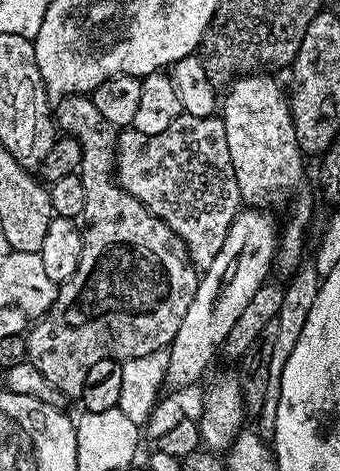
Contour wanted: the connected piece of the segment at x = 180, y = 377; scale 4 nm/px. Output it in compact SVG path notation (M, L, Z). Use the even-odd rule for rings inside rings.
M243 210L236 216L235 221L229 226L225 234L225 242L213 258L213 262L202 273L201 279L195 287L195 296L191 300L189 310L185 310L185 318L181 318L181 326L169 345L168 370L166 383L175 388L187 388L190 384L195 384L207 372L207 367L215 358L215 354L220 352L221 346L226 345L229 338L229 330L233 330L233 325L237 323L237 318L241 318L241 313L245 306L257 294L260 286L268 283L267 276L273 272L273 265L277 260L277 249L281 232L275 228L275 220L267 213L267 210Z

